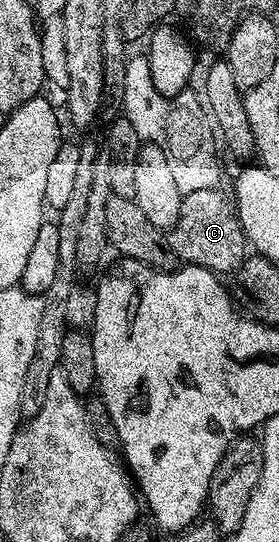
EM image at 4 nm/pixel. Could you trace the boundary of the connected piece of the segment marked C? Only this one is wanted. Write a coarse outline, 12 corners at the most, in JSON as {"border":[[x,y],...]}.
{"border":[[219,187],[184,195],[167,243],[176,260],[233,273],[249,254]]}

